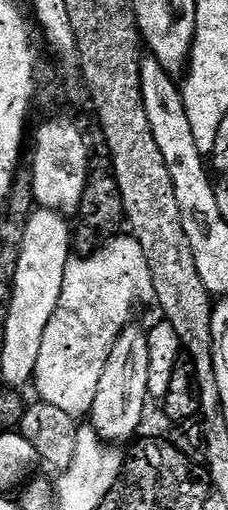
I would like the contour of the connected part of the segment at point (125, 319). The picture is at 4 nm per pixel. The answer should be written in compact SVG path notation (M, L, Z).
M119 235L95 253L78 255L70 260L64 271L64 291L60 291L58 309L52 315L52 323L48 323L48 331L44 331L44 343L40 343L40 359L36 363L32 382L33 388L38 388L37 396L52 407L60 407L60 411L68 411L68 415L75 419L85 418L93 407L93 399L96 398L100 377L104 375L113 344L131 324L134 304L145 293L147 296L153 292L148 259L144 259L144 251L132 235Z

